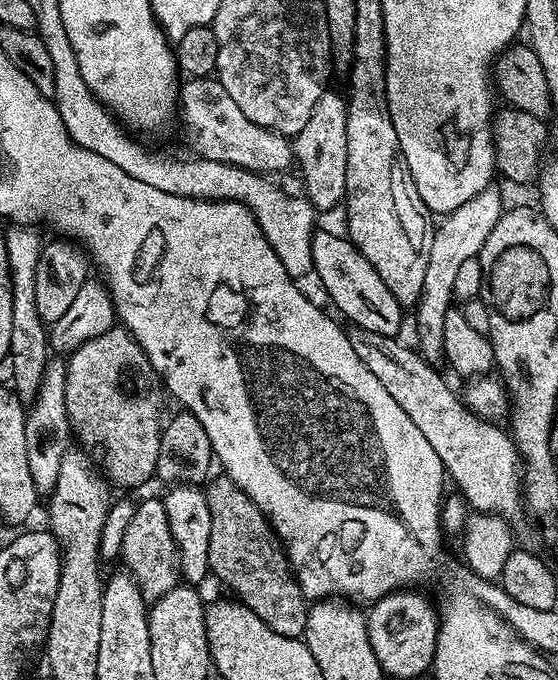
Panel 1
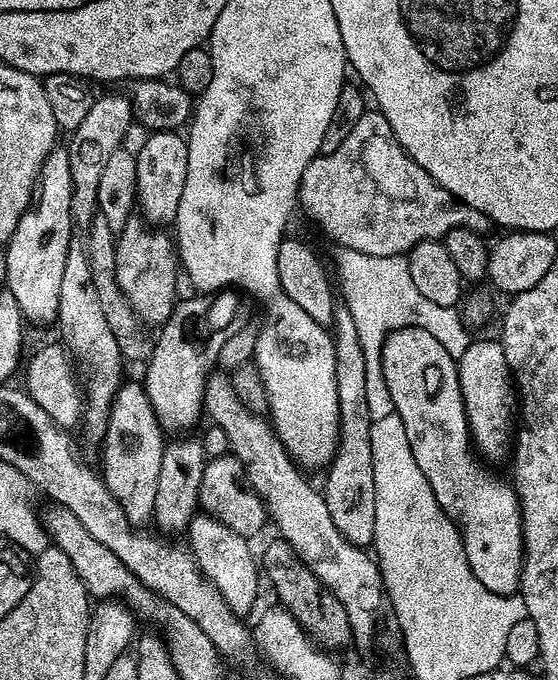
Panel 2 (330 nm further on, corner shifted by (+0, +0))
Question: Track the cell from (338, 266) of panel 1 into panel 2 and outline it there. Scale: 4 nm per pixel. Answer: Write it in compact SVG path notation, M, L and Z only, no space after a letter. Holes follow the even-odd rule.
M400 328L384 340L382 374L396 407L395 413L406 426L414 462L426 474L438 506L455 520L460 530L470 570L494 594L513 595L519 589L520 571L524 568L522 518L514 524L512 518L504 520L504 516L494 520L490 506L474 506L474 490L462 490L462 458L456 458L456 446L448 446L448 432L469 432L457 361L434 334L426 334L421 328Z

